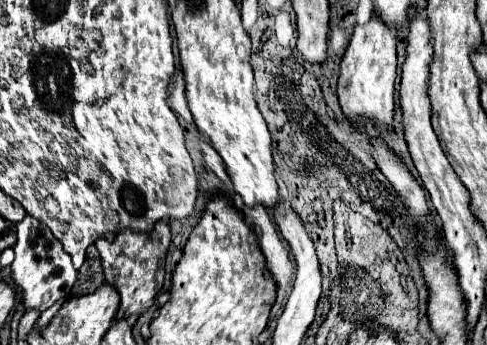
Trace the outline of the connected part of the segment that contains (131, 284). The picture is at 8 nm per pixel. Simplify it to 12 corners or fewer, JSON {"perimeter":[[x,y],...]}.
{"perimeter":[[121,231],[97,241],[117,319],[139,317],[163,287],[171,233]]}

